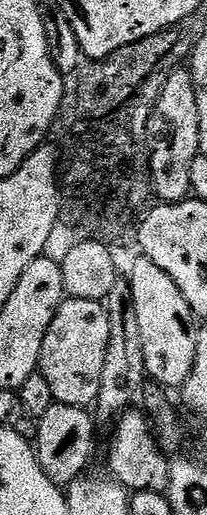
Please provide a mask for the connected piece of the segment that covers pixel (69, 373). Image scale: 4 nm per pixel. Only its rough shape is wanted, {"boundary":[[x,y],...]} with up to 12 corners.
{"boundary":[[66,298],[37,367],[58,404],[96,405],[108,307]]}

